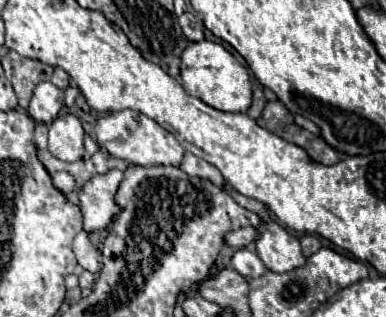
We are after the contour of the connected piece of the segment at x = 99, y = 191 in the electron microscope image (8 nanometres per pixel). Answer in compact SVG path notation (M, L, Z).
M110 170L102 178L92 178L80 190L86 232L102 230L112 222L112 218L118 212L118 206L114 204L114 194L116 194L118 184L123 177L122 170Z

